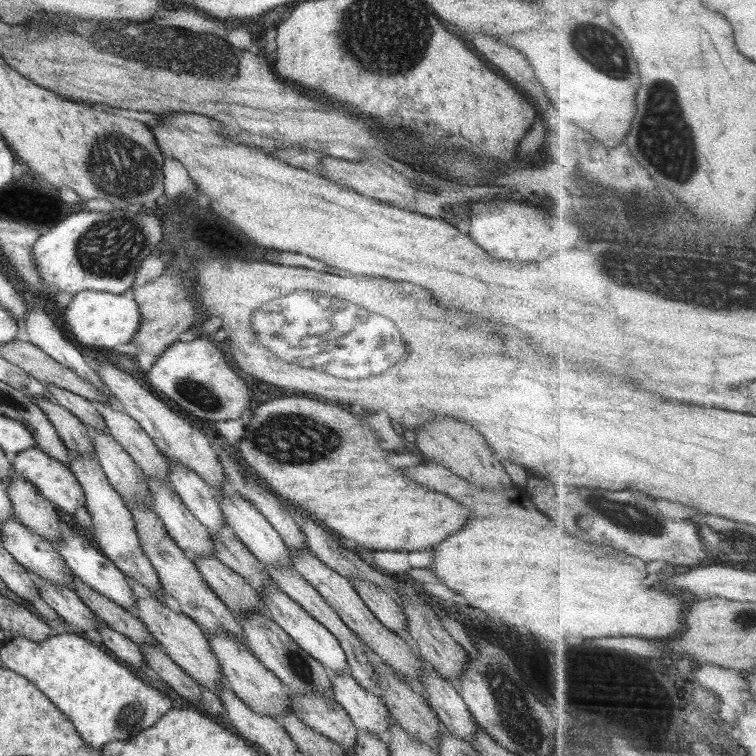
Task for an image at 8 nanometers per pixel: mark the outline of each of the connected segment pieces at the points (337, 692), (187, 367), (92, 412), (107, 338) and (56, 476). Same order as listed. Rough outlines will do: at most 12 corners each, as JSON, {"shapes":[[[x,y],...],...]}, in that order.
{"shapes":[[[327,672],[333,700],[360,732],[388,746],[391,715],[381,697],[350,672]],[[172,343],[150,390],[198,420],[245,417],[252,396],[222,343]],[[46,384],[55,402],[88,429],[106,431],[94,402],[54,384]],[[82,291],[63,314],[84,346],[116,348],[140,329],[128,294]],[[38,447],[20,451],[14,474],[56,509],[76,515],[84,489],[68,465]]]}

